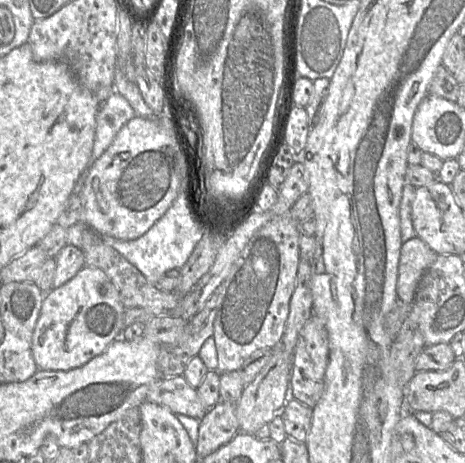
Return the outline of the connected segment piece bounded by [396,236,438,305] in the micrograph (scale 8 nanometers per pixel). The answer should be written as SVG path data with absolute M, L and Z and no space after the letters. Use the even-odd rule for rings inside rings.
M417 236L402 244L396 287L400 302L411 305L421 277L437 256L437 253Z

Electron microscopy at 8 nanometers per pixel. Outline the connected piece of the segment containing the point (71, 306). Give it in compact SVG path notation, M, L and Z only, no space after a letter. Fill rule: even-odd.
M85 265L68 282L44 294L31 345L38 369L67 371L100 355L125 328L125 309L109 277L101 269Z

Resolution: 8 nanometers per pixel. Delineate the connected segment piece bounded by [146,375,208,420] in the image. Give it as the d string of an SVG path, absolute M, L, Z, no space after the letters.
M182 375L155 381L147 392L146 401L164 406L174 414L183 414L198 420L208 410L202 404L197 390Z

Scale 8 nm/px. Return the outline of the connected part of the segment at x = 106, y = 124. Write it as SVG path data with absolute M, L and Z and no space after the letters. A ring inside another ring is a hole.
M114 91L100 104L96 115L96 133L92 155L85 168L91 168L94 162L111 145L120 129L136 116L127 99Z

